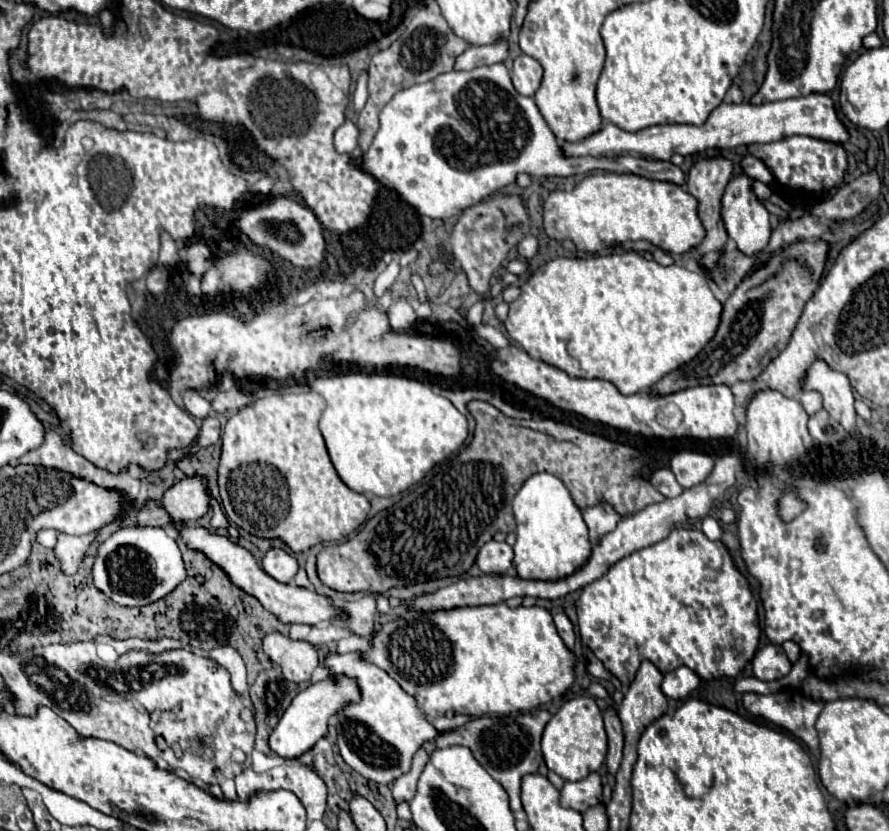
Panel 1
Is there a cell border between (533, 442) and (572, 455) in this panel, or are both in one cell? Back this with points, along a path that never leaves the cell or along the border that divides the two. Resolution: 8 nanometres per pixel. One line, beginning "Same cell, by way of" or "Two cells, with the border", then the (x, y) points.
Same cell, by way of (547, 451), (567, 461)

